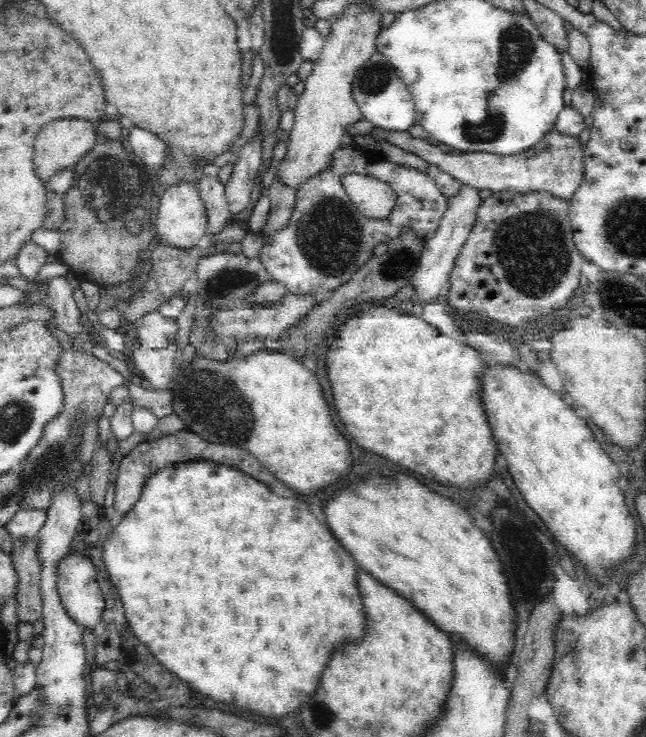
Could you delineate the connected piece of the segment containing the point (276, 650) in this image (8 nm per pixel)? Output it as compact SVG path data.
M191 458L184 462L168 463L168 466L145 480L140 498L128 514L116 522L116 528L109 532L103 557L110 582L119 592L132 632L154 652L166 670L174 672L190 688L210 696L212 700L236 704L238 708L250 708L250 712L260 716L280 718L298 710L300 702L304 702L304 694L312 694L312 690L316 690L316 678L320 678L320 670L324 670L328 654L338 650L340 642L352 642L352 638L360 638L360 630L364 630L364 605L360 606L360 598L356 594L356 576L360 568L356 568L355 559L336 540L332 538L330 530L308 510L306 504L276 496L264 483L241 470L208 461L208 458Z

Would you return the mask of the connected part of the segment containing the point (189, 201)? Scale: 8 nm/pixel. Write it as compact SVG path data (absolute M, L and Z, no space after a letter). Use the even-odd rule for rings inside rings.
M176 182L168 190L159 194L160 206L154 221L158 234L168 241L169 245L179 249L192 248L208 236L206 207L196 186L188 182Z

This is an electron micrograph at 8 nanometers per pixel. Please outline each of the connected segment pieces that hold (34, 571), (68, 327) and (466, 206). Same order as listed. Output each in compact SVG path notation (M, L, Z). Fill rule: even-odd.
M37 538L31 541L15 540L12 552L13 567L18 577L16 599L16 621L34 625L43 618L41 599L40 561L36 551Z
M70 275L54 276L47 282L46 300L54 305L58 328L64 330L70 338L77 338L78 330L82 330L78 323L80 312L73 298L75 282Z
M462 185L458 194L448 201L448 208L441 218L440 226L428 237L428 241L421 252L418 268L410 276L409 284L414 289L415 294L409 304L421 302L425 305L436 301L439 296L445 293L451 270L455 265L455 259L459 256L460 249L466 243L474 227L476 212L481 202L478 192L479 190L468 185Z

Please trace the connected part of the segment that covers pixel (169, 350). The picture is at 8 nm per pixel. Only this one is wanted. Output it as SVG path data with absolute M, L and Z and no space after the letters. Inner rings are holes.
M175 344L156 350L141 346L132 352L132 358L134 358L134 360L131 363L131 366L135 369L137 374L142 374L146 380L151 382L154 390L167 391L169 384L172 382L174 361L178 357L179 349L180 348Z

